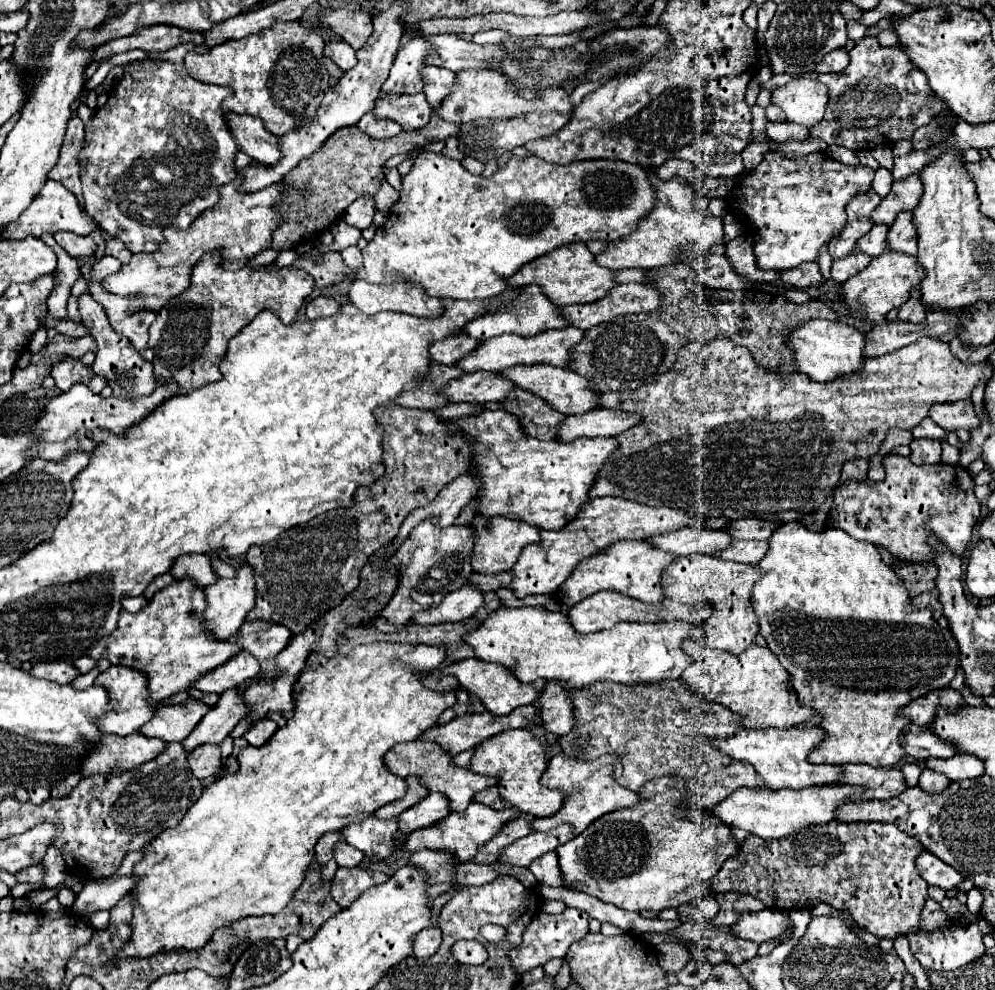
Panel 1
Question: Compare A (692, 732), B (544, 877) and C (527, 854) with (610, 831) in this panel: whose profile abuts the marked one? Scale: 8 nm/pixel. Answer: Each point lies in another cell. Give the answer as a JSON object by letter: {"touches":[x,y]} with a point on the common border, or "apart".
{"A":{"touches":[676,776]},"B":{"touches":[560,868]},"C":{"touches":[565,842]}}

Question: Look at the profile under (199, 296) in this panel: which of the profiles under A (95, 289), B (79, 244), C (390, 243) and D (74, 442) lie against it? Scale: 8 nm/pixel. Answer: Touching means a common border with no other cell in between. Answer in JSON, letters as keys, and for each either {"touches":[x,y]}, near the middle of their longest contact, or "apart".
{"A":{"touches":[149,328]},"B":"apart","C":{"touches":[308,274]},"D":{"touches":[173,379]}}

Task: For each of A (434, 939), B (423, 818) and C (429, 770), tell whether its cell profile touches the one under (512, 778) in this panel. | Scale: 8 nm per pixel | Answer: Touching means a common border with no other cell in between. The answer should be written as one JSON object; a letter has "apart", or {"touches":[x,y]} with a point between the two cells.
{"A":"apart","B":"apart","C":{"touches":[484,774]}}

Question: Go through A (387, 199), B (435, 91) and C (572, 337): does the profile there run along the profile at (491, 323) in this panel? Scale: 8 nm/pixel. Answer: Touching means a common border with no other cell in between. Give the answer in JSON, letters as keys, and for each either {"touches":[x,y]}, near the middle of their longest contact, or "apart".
{"A":"apart","B":"apart","C":{"touches":[525,336]}}

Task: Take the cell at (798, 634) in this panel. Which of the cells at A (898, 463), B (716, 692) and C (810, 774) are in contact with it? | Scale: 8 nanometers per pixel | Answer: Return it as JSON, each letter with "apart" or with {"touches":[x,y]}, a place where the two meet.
{"A":{"touches":[852,536]},"B":{"touches":[791,680]},"C":{"touches":[818,747]}}

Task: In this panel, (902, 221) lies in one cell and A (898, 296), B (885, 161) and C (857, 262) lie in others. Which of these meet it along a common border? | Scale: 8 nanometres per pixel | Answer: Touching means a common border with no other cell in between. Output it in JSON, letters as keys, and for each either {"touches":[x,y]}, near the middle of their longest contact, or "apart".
{"A":{"touches":[901,251]},"B":"apart","C":"apart"}

